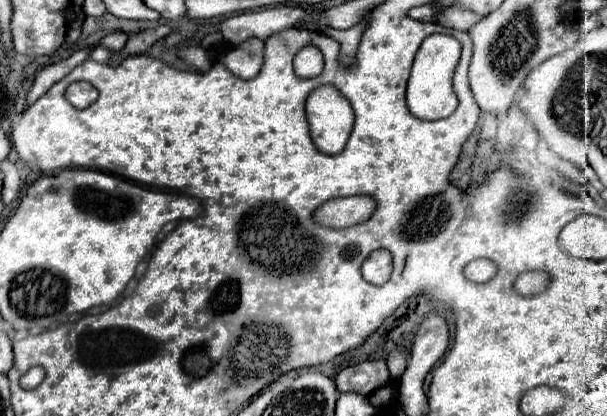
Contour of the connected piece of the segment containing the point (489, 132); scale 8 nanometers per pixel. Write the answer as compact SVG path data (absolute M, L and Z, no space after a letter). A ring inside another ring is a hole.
M487 113L487 115L483 117L483 127L481 127L481 133L479 133L479 141L489 141L489 139L493 139L495 133L497 133L497 125L499 125L497 117L495 117L493 113Z

